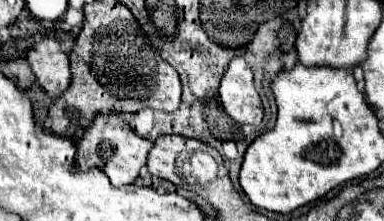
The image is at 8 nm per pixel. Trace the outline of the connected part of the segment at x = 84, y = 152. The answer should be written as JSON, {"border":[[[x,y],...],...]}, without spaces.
{"border":[[[99,113],[93,123],[85,129],[81,141],[77,143],[77,159],[75,165],[81,171],[87,171],[91,167],[103,169],[107,173],[107,177],[111,179],[113,187],[123,187],[123,185],[131,185],[135,183],[135,179],[139,177],[141,167],[147,163],[147,155],[153,149],[153,141],[141,137],[135,133],[135,129],[119,115],[115,113]]]}

